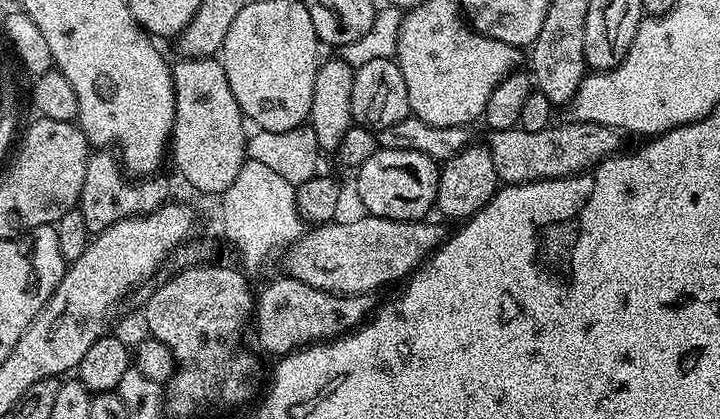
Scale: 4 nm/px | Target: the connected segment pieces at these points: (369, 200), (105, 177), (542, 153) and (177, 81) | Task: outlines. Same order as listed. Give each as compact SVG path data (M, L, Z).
M377 147L366 162L362 162L360 168L355 169L356 196L365 213L369 216L381 216L391 220L423 220L433 211L438 194L438 178L440 177L441 165L432 160L426 154L420 154L418 150L390 150L389 148Z
M93 151L86 162L86 175L82 178L82 194L78 211L86 218L86 226L92 234L114 226L114 222L156 212L170 200L168 180L164 174L153 174L147 178L129 178L122 174L119 159L108 152L111 151Z
M579 122L557 123L546 130L522 130L519 126L505 132L489 131L486 147L494 162L494 170L498 170L498 178L504 184L529 184L532 180L557 180L563 176L577 176L579 172L587 172L596 164L601 164L607 156L617 155L621 151L621 133L610 126L601 124L582 124Z
M188 57L173 63L172 81L175 84L175 122L172 127L171 155L181 176L196 190L204 194L223 195L234 182L247 157L248 132L244 130L246 118L238 106L230 82L226 79L225 68L219 59L190 59Z

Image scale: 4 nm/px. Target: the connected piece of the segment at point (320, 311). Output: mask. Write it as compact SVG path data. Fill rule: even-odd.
M291 278L272 280L264 289L259 289L254 300L254 328L256 344L272 358L279 358L306 344L333 339L360 327L373 311L369 297L339 296L323 292L314 286L306 286Z

